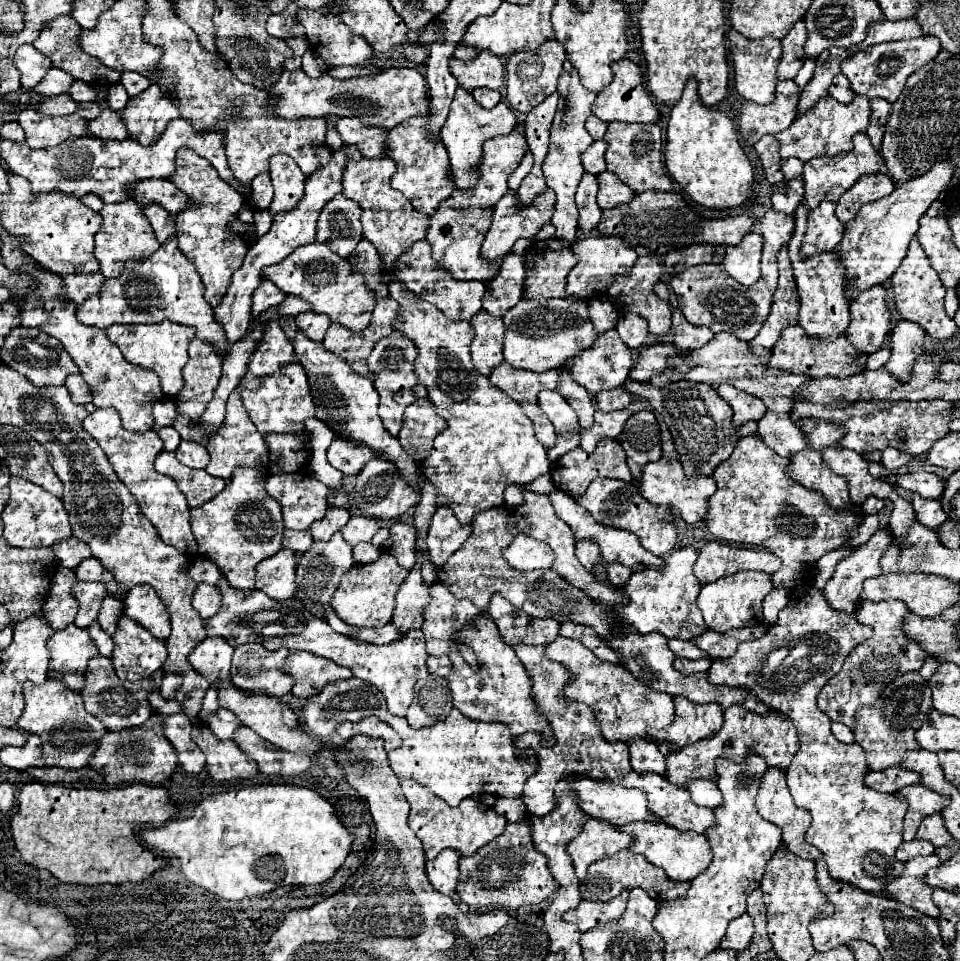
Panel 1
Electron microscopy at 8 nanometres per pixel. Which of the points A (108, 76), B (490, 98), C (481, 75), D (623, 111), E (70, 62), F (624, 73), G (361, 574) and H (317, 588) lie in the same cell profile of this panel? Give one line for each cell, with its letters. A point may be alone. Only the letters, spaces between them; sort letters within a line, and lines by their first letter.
A E
B
C
D F
G
H

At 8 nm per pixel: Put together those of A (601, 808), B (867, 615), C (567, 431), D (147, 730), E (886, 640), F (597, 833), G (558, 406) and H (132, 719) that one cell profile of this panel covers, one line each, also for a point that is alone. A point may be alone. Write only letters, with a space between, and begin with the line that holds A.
A
B E
C G
D
F
H

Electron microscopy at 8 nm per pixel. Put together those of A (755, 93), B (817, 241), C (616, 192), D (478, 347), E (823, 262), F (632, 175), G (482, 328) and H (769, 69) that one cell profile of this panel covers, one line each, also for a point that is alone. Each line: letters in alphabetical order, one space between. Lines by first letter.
A H
B
C
D G
E
F

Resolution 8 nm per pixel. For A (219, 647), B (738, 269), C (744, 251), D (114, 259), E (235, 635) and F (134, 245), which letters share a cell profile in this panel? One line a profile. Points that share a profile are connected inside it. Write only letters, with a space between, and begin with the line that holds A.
A
B C
D F
E

